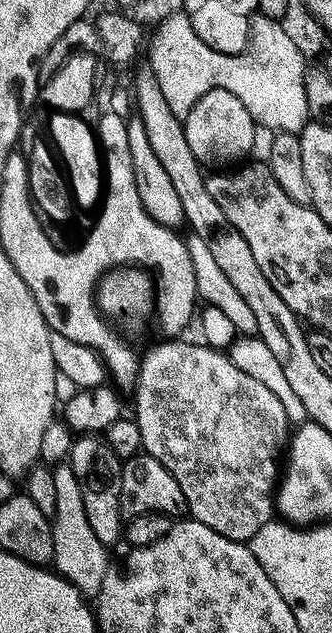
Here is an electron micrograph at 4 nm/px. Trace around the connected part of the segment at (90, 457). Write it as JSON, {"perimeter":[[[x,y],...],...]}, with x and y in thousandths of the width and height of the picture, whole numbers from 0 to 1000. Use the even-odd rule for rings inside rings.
{"perimeter":[[[238,690],[223,695],[208,735],[220,741],[220,747],[232,750],[232,760],[244,766],[244,787],[256,791],[256,810],[268,815],[268,831],[277,833],[292,855],[304,855],[304,861],[316,861],[325,867],[346,867],[358,852],[364,858],[377,845],[377,815],[370,812],[370,799],[364,798],[370,733],[373,727],[358,725],[319,692]]]}

